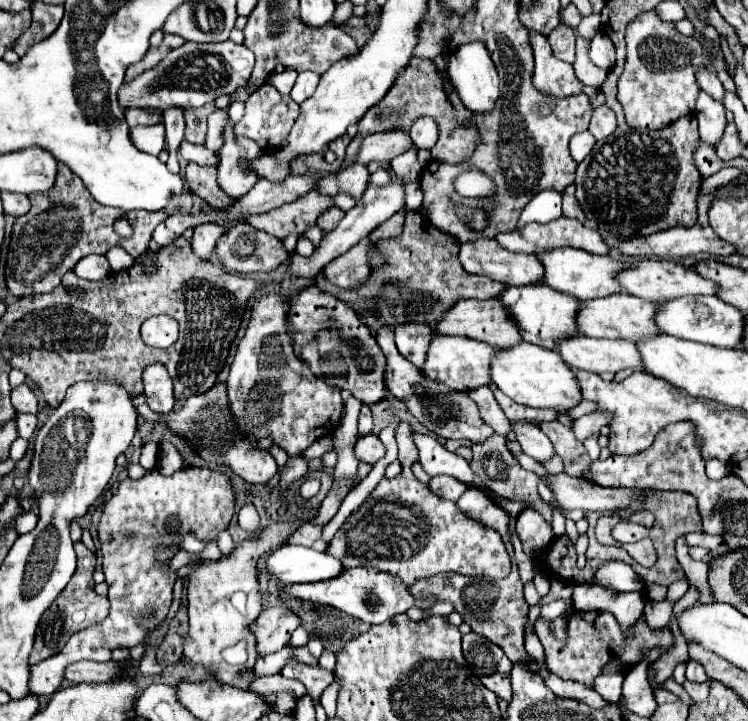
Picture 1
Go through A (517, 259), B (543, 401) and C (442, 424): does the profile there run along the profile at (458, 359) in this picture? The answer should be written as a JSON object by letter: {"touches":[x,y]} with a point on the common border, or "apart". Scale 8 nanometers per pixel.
{"A":"apart","B":{"touches":[489,364]},"C":{"touches":[440,382]}}

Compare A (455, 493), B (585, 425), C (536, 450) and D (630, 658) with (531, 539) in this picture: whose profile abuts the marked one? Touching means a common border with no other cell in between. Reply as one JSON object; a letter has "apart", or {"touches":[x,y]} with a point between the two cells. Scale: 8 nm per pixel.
{"A":"apart","B":"apart","C":"apart","D":"apart"}

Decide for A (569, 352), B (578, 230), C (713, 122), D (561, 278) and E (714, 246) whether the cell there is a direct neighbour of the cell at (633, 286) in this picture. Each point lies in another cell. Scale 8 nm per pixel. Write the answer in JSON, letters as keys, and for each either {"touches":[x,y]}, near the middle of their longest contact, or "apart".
{"A":"apart","B":"apart","C":"apart","D":{"touches":[617,279]},"E":{"touches":[641,258]}}

